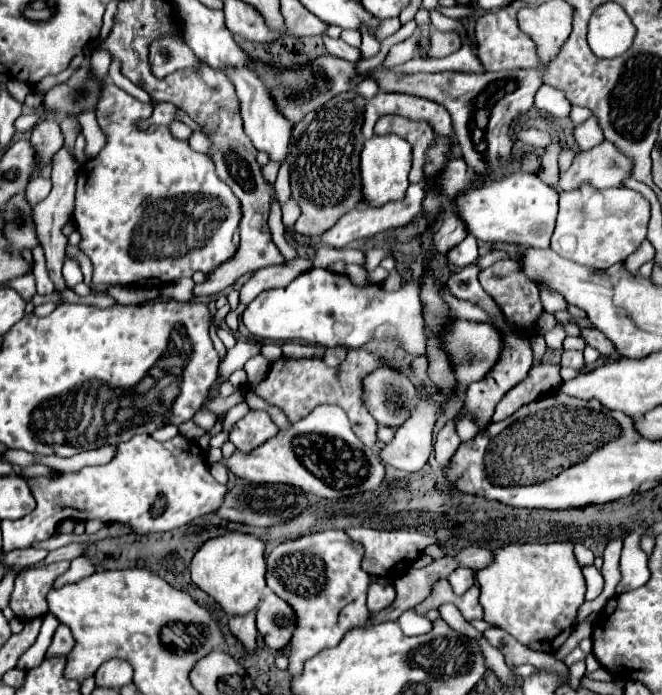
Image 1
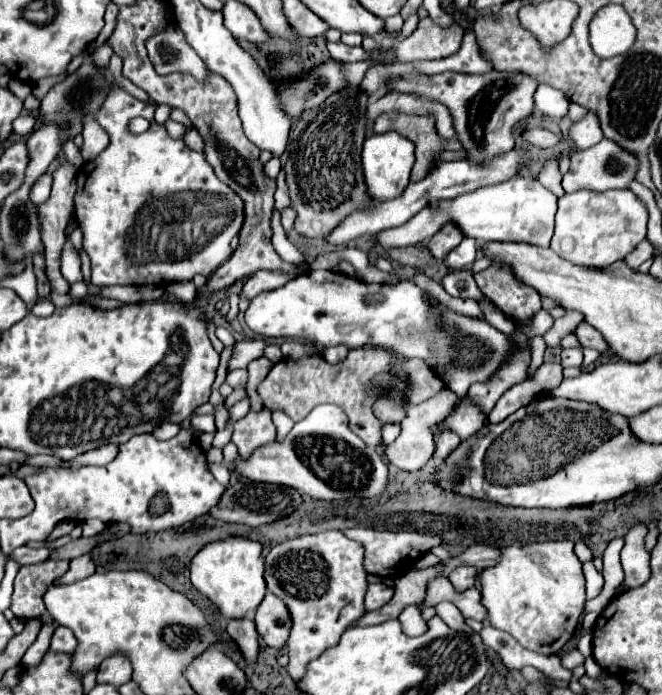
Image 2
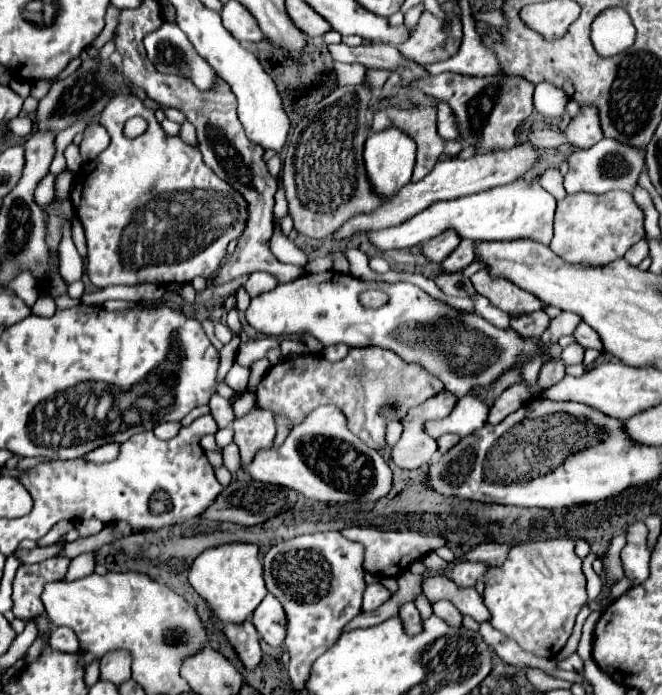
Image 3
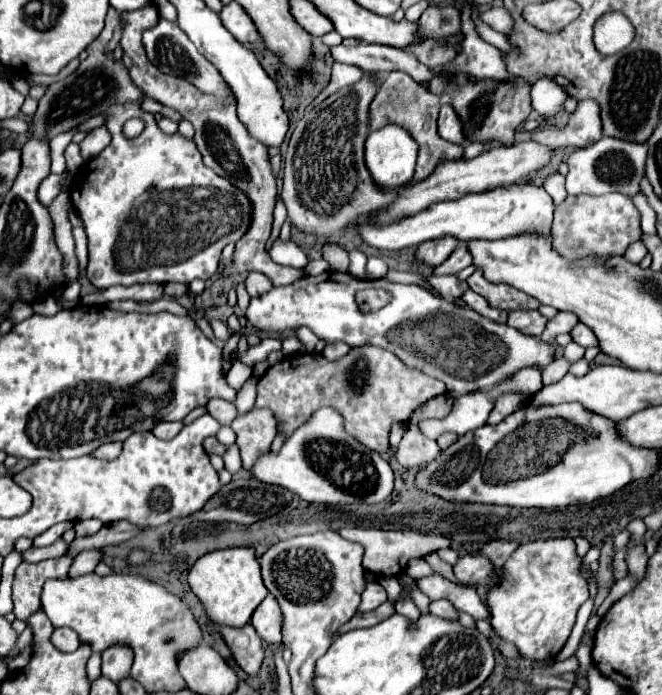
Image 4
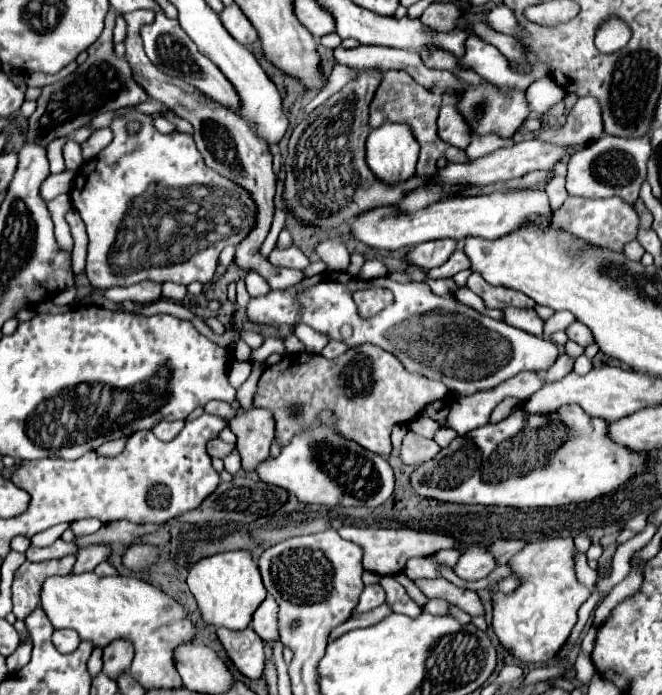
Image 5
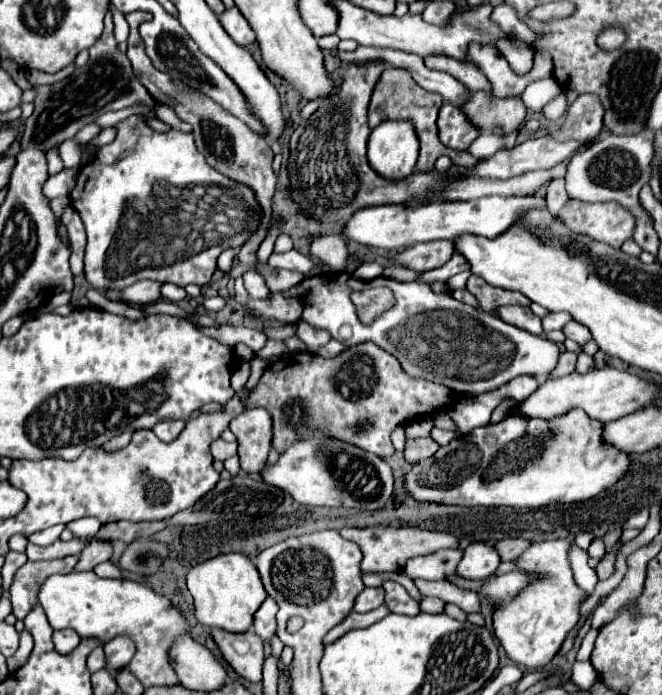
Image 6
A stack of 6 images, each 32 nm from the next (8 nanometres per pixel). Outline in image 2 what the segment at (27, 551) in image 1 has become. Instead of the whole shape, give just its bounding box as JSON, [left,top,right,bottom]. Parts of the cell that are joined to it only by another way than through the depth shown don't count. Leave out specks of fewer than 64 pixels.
[6,548,52,566]

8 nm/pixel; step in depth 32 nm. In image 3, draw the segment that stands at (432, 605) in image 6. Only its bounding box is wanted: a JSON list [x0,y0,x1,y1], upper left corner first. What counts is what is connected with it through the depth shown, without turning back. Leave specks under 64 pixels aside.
[432,600,462,628]

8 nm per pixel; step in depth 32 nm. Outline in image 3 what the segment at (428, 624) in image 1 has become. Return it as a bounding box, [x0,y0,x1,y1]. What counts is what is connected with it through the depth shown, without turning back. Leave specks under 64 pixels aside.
[400,602,422,632]

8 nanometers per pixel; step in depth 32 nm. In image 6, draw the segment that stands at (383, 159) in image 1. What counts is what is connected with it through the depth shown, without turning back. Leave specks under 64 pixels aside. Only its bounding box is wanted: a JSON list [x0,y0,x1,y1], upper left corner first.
[368,120,418,180]

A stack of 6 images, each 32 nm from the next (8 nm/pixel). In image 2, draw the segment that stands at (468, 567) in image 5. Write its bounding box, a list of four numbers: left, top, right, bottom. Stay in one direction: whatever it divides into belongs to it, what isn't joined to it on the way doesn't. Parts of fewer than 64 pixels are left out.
[448,566,480,592]

